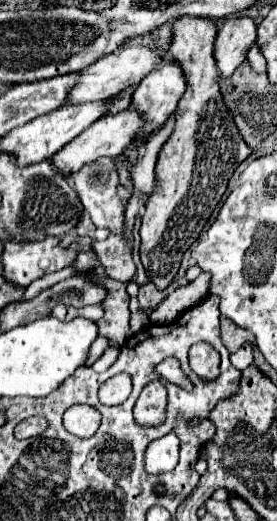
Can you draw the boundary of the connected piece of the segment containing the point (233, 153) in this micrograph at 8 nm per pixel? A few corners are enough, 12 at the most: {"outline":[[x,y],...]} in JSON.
{"outline":[[176,17],[186,69],[140,227],[166,289],[252,153],[228,113],[216,25]]}

